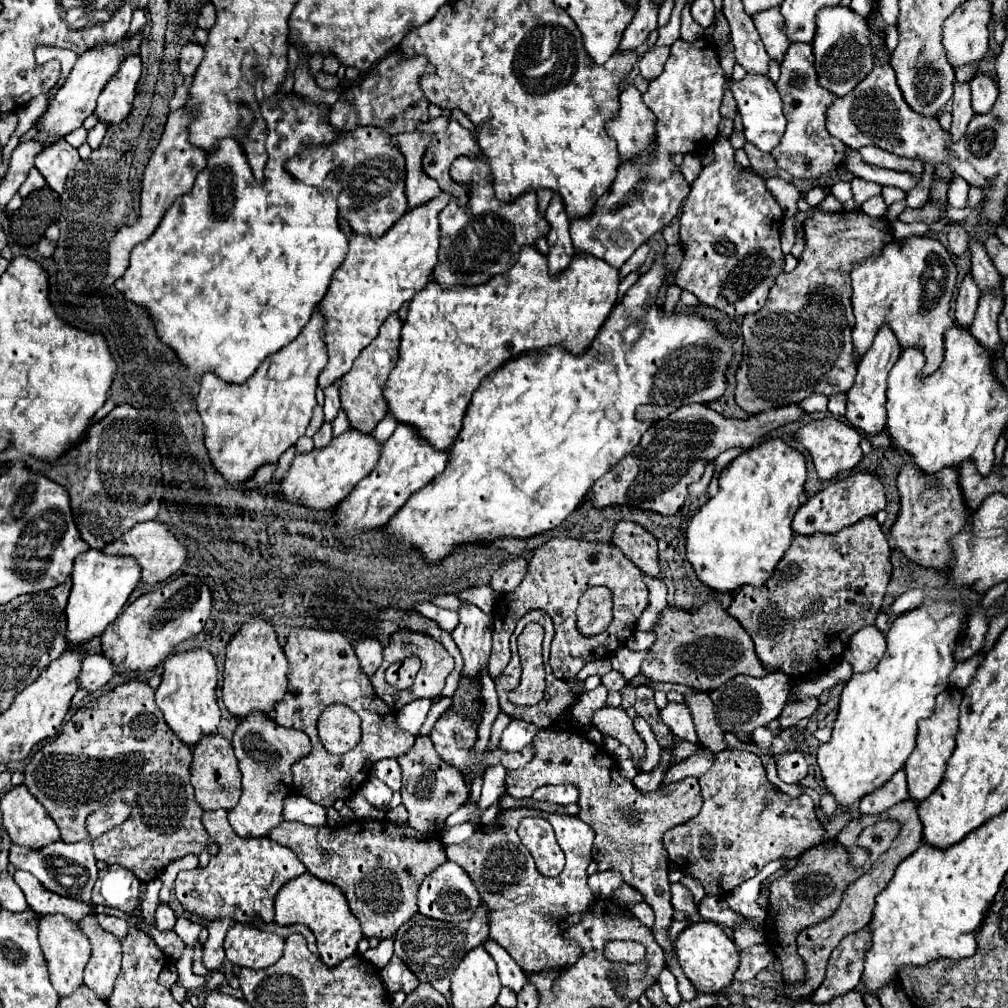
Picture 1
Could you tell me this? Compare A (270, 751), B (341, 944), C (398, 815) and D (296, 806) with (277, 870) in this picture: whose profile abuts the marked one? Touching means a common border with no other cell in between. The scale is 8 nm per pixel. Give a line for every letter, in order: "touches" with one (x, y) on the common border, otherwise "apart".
A: touches (237, 833)
B: touches (278, 891)
C: apart
D: apart

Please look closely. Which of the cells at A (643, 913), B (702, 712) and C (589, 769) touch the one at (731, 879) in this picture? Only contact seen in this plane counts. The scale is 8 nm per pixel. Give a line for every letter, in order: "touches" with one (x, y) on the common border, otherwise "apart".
A: apart
B: touches (720, 751)
C: touches (682, 823)

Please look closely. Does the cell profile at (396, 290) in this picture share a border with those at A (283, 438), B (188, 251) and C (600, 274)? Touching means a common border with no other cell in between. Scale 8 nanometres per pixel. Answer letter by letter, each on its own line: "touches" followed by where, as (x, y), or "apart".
A: touches (323, 344)
B: touches (334, 272)
C: touches (420, 290)

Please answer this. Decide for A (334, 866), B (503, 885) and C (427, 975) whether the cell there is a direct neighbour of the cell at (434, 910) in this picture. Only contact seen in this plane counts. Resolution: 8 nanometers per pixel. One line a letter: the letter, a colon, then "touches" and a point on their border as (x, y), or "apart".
A: touches (422, 881)
B: touches (469, 876)
C: touches (447, 921)

